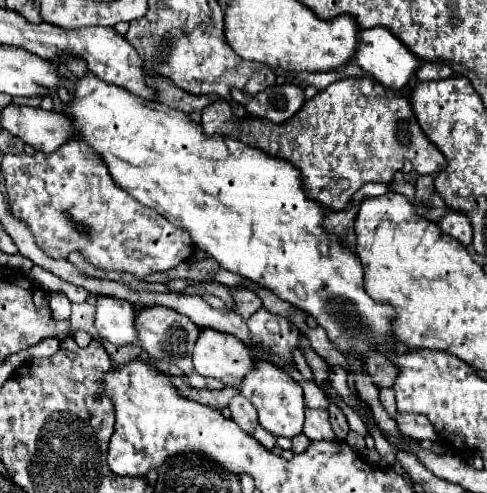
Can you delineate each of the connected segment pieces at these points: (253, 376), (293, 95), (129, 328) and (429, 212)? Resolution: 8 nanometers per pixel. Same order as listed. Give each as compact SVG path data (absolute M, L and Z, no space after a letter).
M257 360L255 368L251 368L251 372L247 372L247 376L243 378L241 394L255 406L259 414L259 424L267 428L271 434L293 438L301 432L305 410L303 390L299 388L299 382L291 380L291 376L287 376L287 372L283 372L279 366L267 360Z
M275 84L255 96L233 88L231 98L237 100L251 116L271 120L275 124L289 120L305 102L303 90L295 84L281 84L281 86Z
M97 296L95 300L95 328L99 336L111 344L123 346L137 340L133 328L135 308L127 300L115 300L113 296Z
M417 176L417 182L415 182L415 198L413 198L413 204L417 208L417 214L423 216L425 220L431 220L431 222L437 222L445 210L447 210L447 204L441 200L439 192L435 190L433 186L433 176Z

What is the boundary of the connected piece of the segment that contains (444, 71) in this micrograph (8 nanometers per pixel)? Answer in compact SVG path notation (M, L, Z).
M425 62L419 70L417 70L417 78L421 82L425 80L441 80L441 78L449 78L453 76L453 70L445 64L433 64L433 62Z

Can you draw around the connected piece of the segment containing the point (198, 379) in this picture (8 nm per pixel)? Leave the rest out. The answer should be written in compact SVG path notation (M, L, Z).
M189 372L189 374L187 374L187 380L189 380L189 384L195 386L195 388L215 388L215 390L225 388L225 384L219 384L215 378L203 378L203 376L199 376L197 372Z

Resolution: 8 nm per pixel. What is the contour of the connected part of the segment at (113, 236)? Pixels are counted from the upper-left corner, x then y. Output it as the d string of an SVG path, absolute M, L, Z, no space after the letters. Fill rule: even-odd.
M71 138L51 154L43 152L35 152L33 156L5 154L1 172L7 186L11 214L23 224L27 224L39 248L43 248L49 256L67 258L73 250L79 250L83 258L91 262L95 268L129 272L135 278L145 280L153 272L165 272L181 262L187 262L191 258L191 252L195 252L195 246L191 248L193 240L183 228L173 226L167 218L135 202L131 196L127 196L121 188L115 186L107 166L85 140Z

